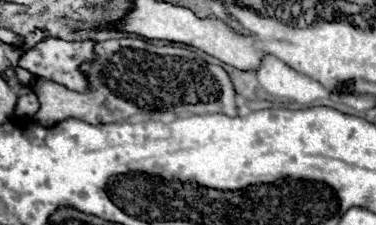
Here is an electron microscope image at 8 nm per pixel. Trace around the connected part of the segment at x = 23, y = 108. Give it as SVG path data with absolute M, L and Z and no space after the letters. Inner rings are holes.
M34 92L22 94L22 96L18 96L18 102L16 102L16 116L34 118L38 108L40 108L40 104L38 104L38 98L36 98Z

